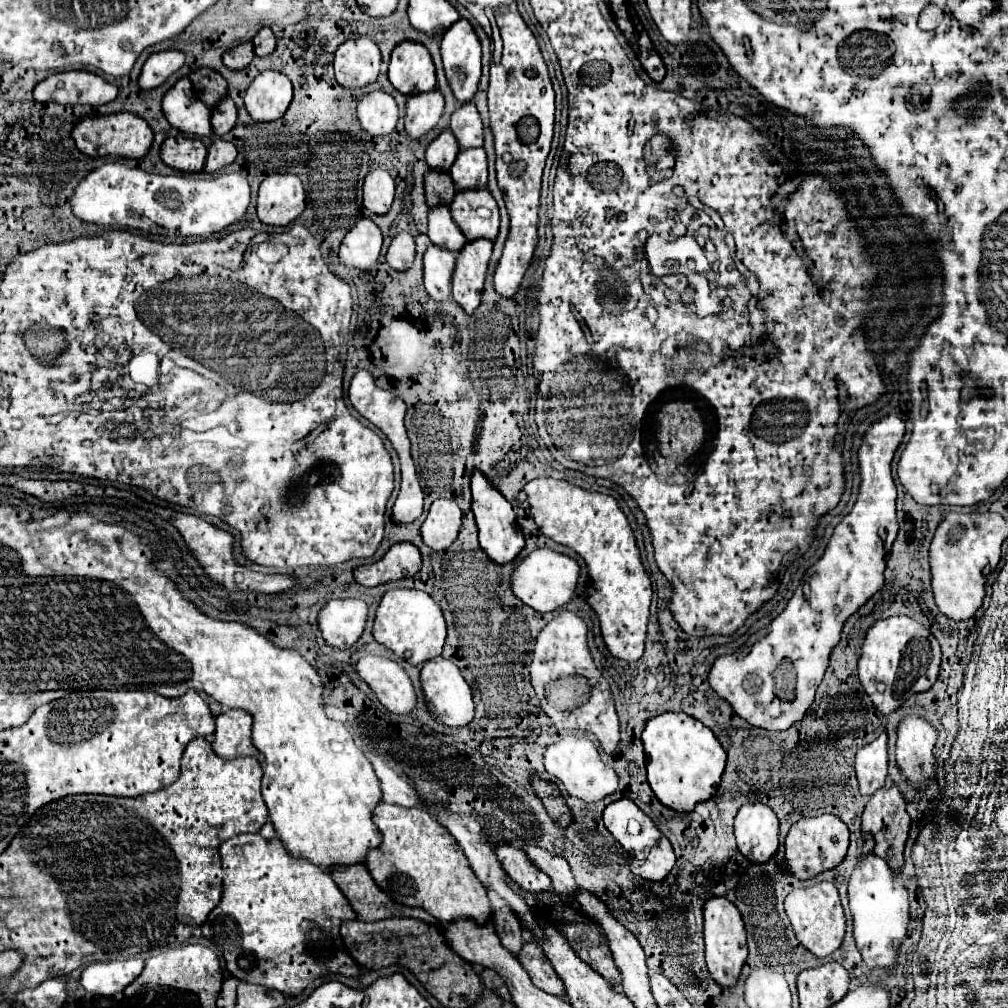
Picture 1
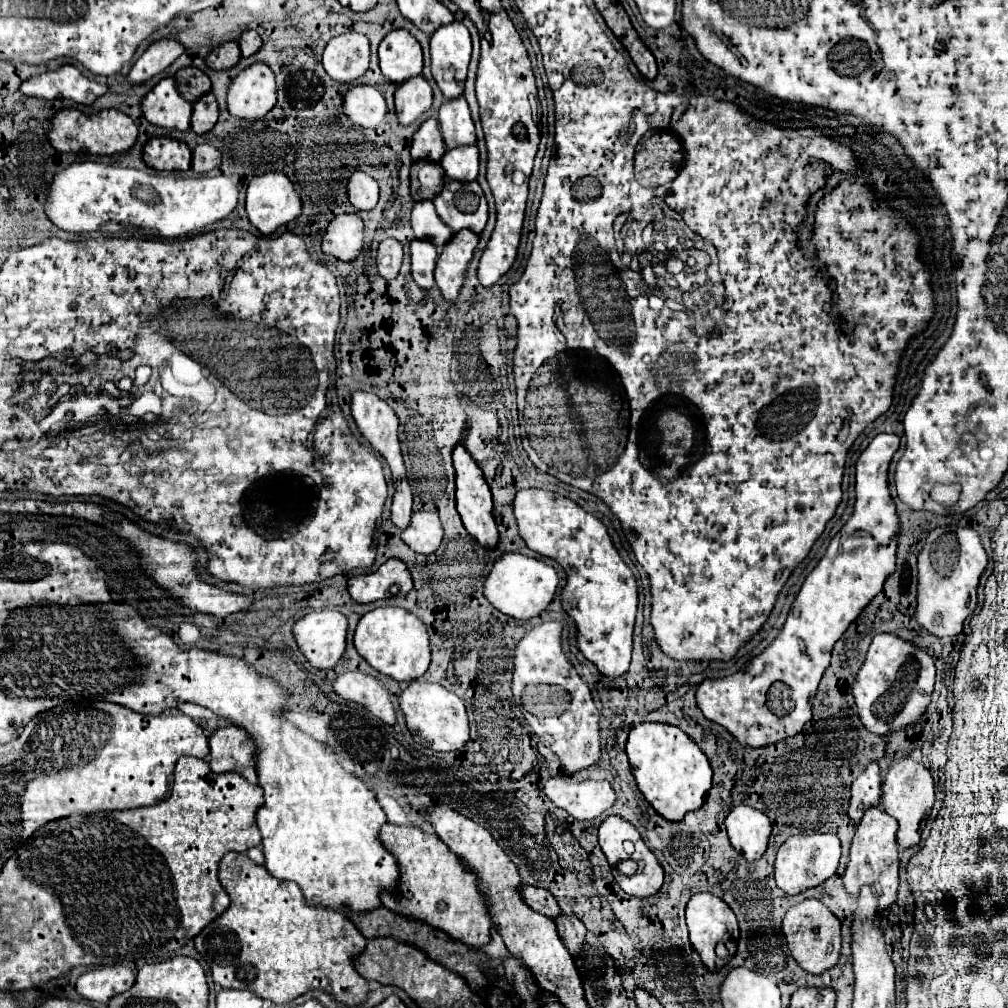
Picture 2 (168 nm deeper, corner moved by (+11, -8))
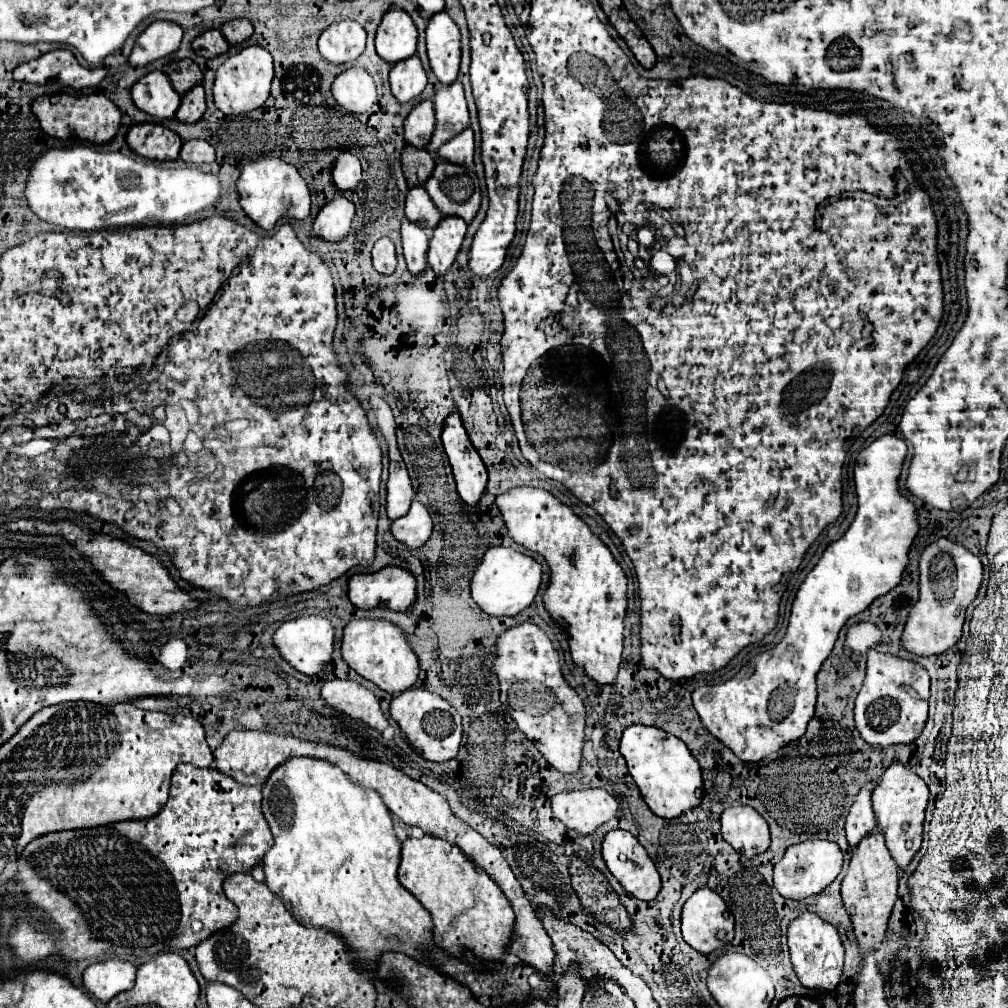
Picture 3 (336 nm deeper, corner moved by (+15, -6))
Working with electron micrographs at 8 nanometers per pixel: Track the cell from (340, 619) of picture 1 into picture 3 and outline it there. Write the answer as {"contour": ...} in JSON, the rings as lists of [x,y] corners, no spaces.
{"contour":[[[300,616],[294,620],[284,622],[276,634],[274,644],[278,652],[302,674],[316,676],[324,670],[324,666],[332,660],[334,652],[334,626],[326,616]]]}

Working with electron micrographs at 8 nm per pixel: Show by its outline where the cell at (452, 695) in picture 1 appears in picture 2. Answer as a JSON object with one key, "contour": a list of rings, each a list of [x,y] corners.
{"contour":[[[418,678],[400,694],[400,708],[406,716],[408,730],[434,752],[456,752],[468,742],[468,716],[462,700],[438,684]]]}

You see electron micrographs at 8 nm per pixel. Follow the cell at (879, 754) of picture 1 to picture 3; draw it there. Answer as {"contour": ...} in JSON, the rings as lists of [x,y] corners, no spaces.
{"contour":[[[868,782],[860,788],[860,792],[856,794],[856,800],[850,808],[850,814],[846,816],[846,838],[850,842],[850,846],[856,846],[862,836],[866,836],[868,832],[872,832],[876,828],[876,816],[872,810],[872,788],[876,786],[876,782]]]}

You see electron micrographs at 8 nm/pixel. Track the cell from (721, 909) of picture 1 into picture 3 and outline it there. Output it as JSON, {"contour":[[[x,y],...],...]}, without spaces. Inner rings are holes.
{"contour":[[[710,888],[696,890],[682,908],[682,936],[700,954],[710,954],[734,938],[734,920],[726,902]],[[726,930],[726,940],[716,940],[716,932]]]}

